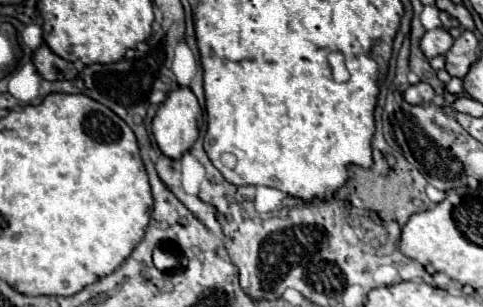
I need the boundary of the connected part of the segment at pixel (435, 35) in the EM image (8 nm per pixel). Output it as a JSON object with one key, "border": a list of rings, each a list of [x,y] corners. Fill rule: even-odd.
{"border":[[[435,28],[431,32],[425,32],[425,36],[421,38],[421,50],[425,52],[427,58],[443,56],[451,46],[453,46],[453,38],[445,28]]]}

